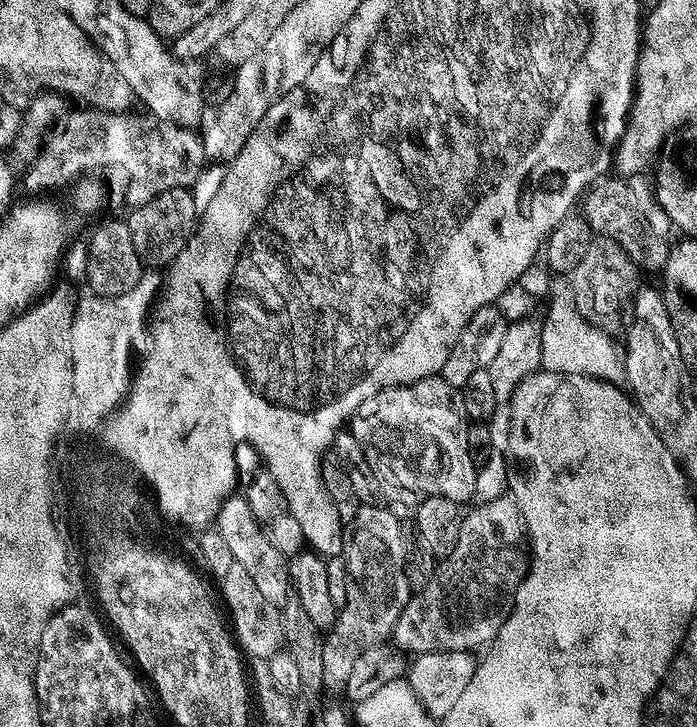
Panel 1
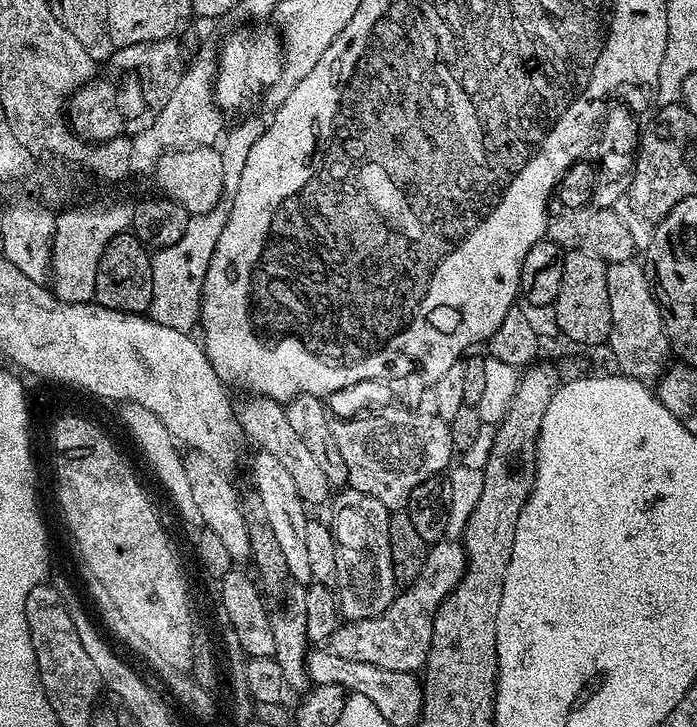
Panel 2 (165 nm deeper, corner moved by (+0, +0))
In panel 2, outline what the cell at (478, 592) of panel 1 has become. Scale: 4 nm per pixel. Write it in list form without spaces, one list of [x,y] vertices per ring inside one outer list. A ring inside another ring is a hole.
[[[445,538],[439,544],[431,545],[419,578],[411,586],[405,587],[397,595],[396,601],[375,620],[341,623],[330,641],[330,651],[339,658],[356,659],[358,662],[368,662],[371,665],[382,666],[383,669],[387,670],[419,673],[428,661],[428,651],[432,645],[432,618],[436,615],[441,602],[458,586],[467,565],[468,558],[464,554],[463,543],[457,542],[455,539]]]

